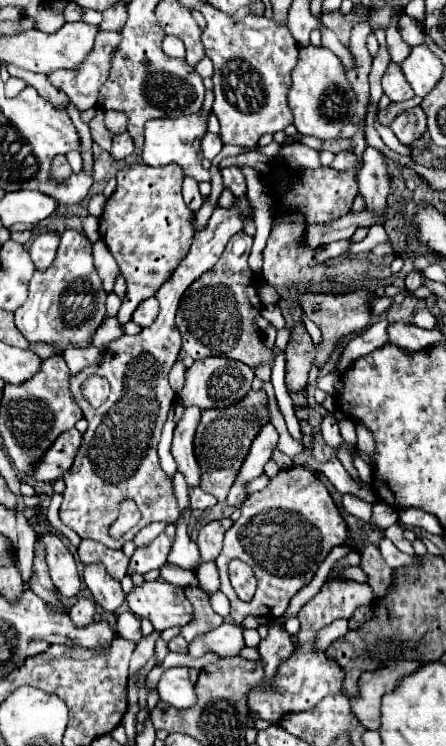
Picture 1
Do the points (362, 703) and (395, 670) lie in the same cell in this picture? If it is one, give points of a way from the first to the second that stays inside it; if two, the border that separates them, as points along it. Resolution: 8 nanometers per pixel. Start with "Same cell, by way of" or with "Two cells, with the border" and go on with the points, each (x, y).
Same cell, by way of (363, 703)

